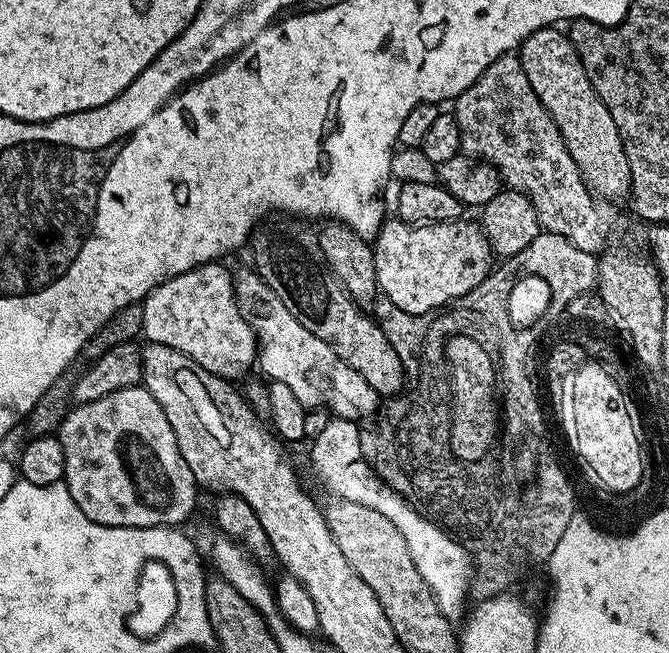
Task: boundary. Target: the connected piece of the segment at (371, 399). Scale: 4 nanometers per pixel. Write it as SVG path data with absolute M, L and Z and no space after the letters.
M248 266L235 269L234 287L240 313L256 338L258 368L268 375L269 381L283 382L305 410L320 410L327 406L333 417L344 422L360 422L363 416L371 417L377 411L378 393L368 385L366 378L362 378L358 370L346 366L346 362L342 362L322 338L314 338L314 334L310 334L310 330L306 330L286 306L282 306L282 298L270 290L259 272Z

